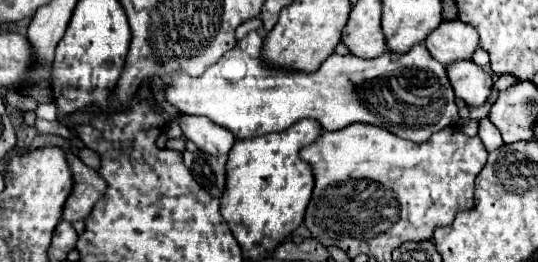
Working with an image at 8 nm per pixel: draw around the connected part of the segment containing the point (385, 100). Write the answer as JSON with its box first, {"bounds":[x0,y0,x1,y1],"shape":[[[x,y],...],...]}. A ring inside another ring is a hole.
{"bounds":[166,32,460,144],"shape":[[[248,32],[242,40],[238,40],[234,50],[230,50],[216,64],[206,68],[202,76],[190,78],[182,72],[172,74],[172,84],[166,88],[168,102],[174,104],[182,114],[206,116],[212,122],[226,126],[228,130],[232,130],[236,138],[252,138],[268,132],[282,132],[302,118],[312,118],[328,132],[340,130],[354,122],[364,122],[364,124],[376,124],[396,136],[422,144],[428,142],[428,138],[434,132],[444,130],[448,126],[456,126],[456,122],[460,120],[458,108],[454,104],[456,96],[448,82],[446,70],[438,60],[434,60],[428,54],[424,44],[412,46],[412,50],[406,54],[384,52],[382,56],[370,60],[362,60],[352,54],[346,56],[332,54],[312,74],[274,70],[260,60],[260,50],[262,50],[262,34]]]}

